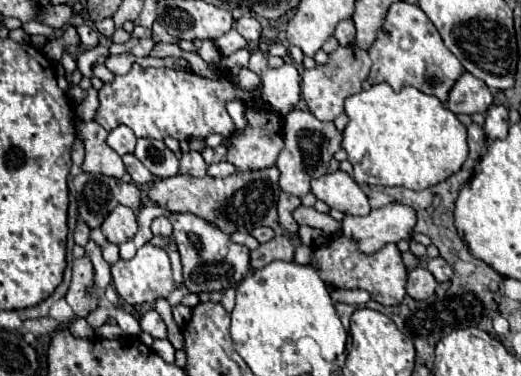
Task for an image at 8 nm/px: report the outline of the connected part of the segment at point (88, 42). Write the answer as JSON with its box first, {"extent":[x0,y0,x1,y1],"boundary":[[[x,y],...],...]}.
{"extent":[77,25,99,47],"boundary":[[[79,25],[77,27],[77,33],[81,37],[81,43],[85,47],[95,47],[99,43],[99,31],[95,27],[89,27],[89,25]]]}

